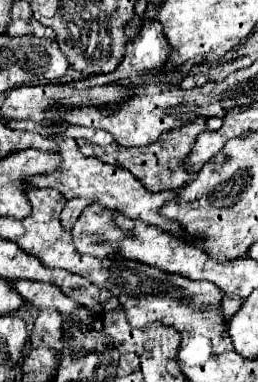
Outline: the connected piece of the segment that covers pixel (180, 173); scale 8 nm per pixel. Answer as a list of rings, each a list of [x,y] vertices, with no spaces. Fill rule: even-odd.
[[[196,117],[194,121],[186,123],[184,127],[162,135],[156,143],[152,143],[148,147],[120,147],[118,143],[112,143],[110,149],[102,149],[88,141],[78,141],[78,147],[86,157],[98,157],[104,163],[114,163],[118,167],[126,167],[128,171],[134,173],[134,177],[144,187],[148,187],[148,191],[176,191],[184,183],[190,183],[196,179],[196,173],[188,171],[186,161],[188,161],[188,153],[194,145],[198,133],[202,133],[202,131],[204,131],[204,119]]]

